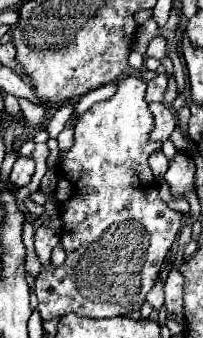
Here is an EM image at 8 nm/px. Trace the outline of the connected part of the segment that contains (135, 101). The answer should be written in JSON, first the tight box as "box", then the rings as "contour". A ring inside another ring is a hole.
{"box":[35,77,183,321],"contour":[[[139,77],[119,79],[117,93],[107,101],[95,103],[79,117],[73,147],[59,153],[59,181],[55,187],[55,197],[63,219],[59,235],[67,259],[61,267],[41,267],[39,275],[35,277],[39,301],[37,311],[43,321],[63,317],[67,313],[101,319],[123,317],[131,311],[139,311],[147,293],[157,283],[163,261],[175,243],[183,215],[171,211],[159,199],[156,179],[147,165],[147,159],[161,151],[161,143],[149,139],[149,133],[153,131],[153,117],[145,101],[145,89],[147,83]]]}

